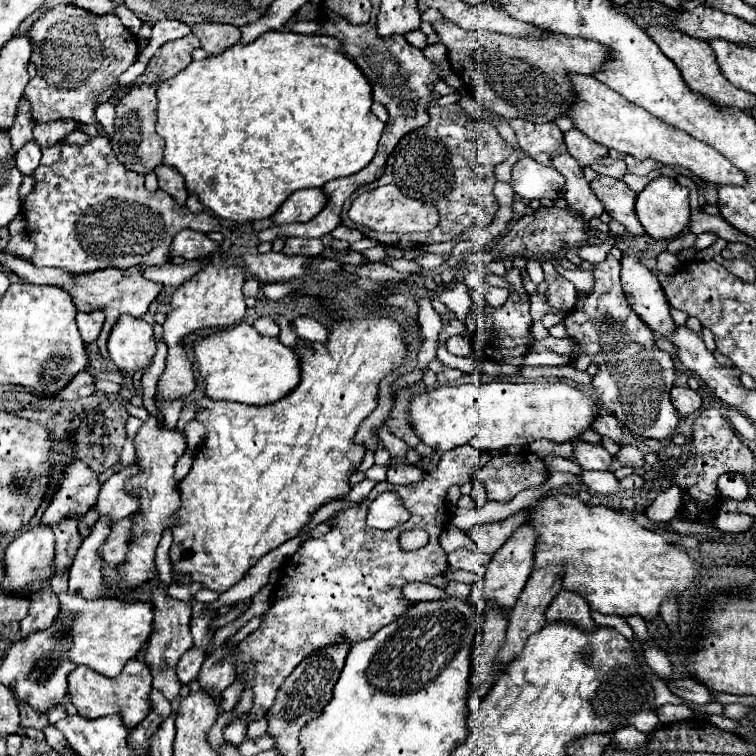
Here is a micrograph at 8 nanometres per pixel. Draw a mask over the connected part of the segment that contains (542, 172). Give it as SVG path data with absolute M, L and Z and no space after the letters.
M522 158L516 162L512 170L510 186L524 200L540 200L540 198L562 198L564 196L564 176L556 172L552 166L542 166L532 158Z

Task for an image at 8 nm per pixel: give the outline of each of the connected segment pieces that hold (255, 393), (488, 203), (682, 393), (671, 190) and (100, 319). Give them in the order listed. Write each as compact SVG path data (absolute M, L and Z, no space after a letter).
M240 322L228 330L194 344L194 354L204 380L206 396L252 406L264 406L288 396L300 382L300 356L278 338L258 334L250 324Z
M458 104L430 106L430 122L406 134L386 162L386 172L374 186L396 184L406 196L434 204L440 212L440 224L428 234L412 234L414 244L448 242L470 228L478 216L496 214L494 168L504 162L514 148L484 120L472 120Z
M672 388L672 404L680 416L690 416L696 410L700 410L702 398L690 388Z
M660 176L652 180L638 196L636 196L636 216L644 226L646 234L654 240L670 240L682 234L682 230L690 222L690 206L688 206L688 188L680 186L676 180L668 176Z
M78 312L76 324L80 330L80 336L86 344L94 342L102 330L104 324L104 312Z

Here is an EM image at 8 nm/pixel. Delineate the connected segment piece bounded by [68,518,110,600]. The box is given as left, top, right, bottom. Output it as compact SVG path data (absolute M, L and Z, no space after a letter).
M100 518L96 522L90 536L82 542L80 550L76 552L74 564L70 568L68 592L78 594L86 600L98 600L106 594L106 582L102 578L102 560L98 556L98 548L110 534L108 524L110 524L108 518Z

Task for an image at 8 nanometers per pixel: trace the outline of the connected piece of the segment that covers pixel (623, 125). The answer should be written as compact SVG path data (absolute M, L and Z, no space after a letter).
M572 74L570 82L572 82L572 90L576 92L576 102L566 112L566 116L572 120L572 126L576 130L584 132L596 144L602 144L608 150L616 150L620 154L630 154L636 160L652 158L668 166L682 166L690 170L694 176L712 184L740 186L746 182L744 174L732 162L728 162L720 152L692 138L690 134L662 122L660 118L652 116L644 108L628 102L624 96L620 96L606 84L598 82L596 78L584 76L584 74Z

